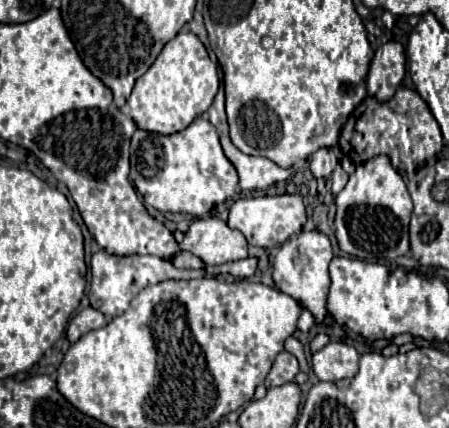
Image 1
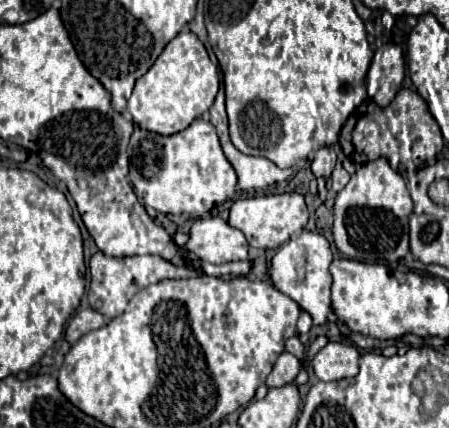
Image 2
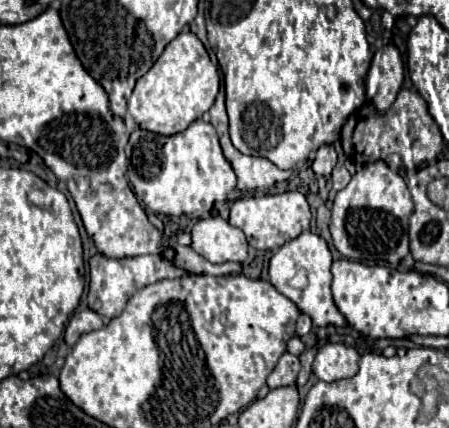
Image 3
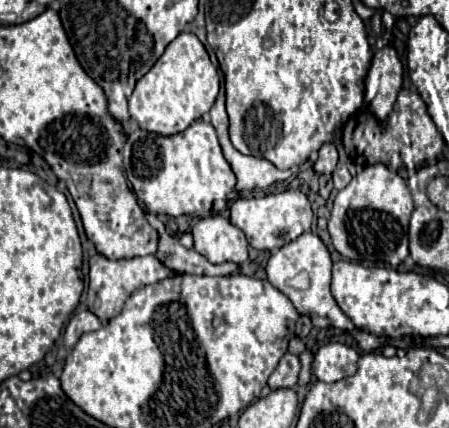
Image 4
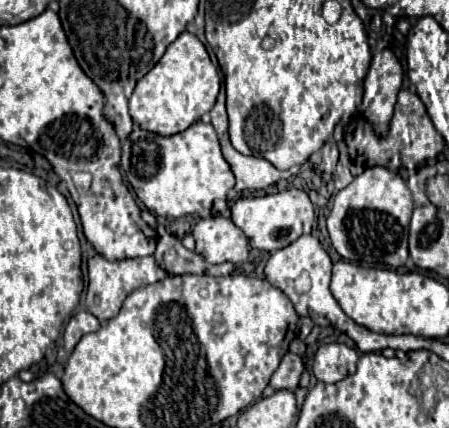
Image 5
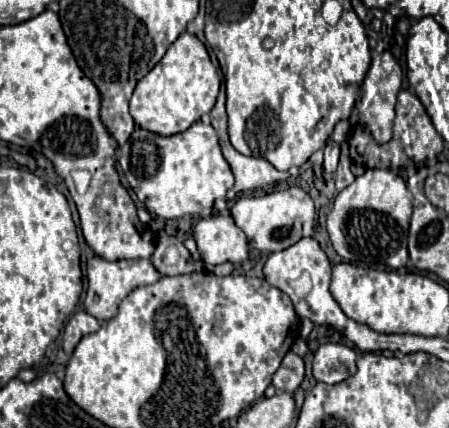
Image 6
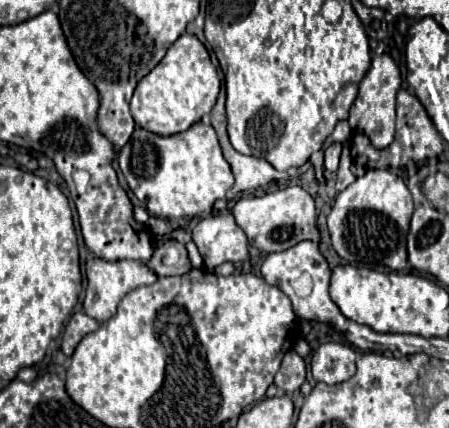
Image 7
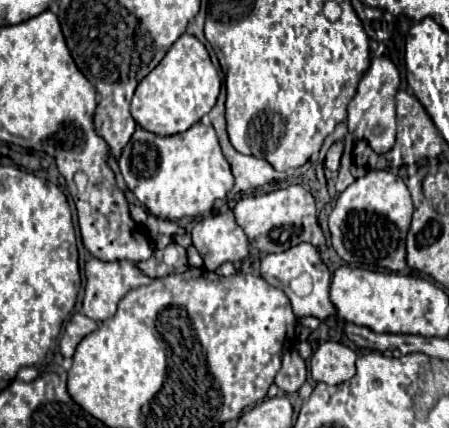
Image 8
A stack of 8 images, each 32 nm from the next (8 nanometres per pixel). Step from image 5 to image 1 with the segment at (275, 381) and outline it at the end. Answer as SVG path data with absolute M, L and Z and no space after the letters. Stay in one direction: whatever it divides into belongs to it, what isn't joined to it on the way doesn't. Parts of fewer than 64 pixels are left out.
M282 350L282 352L276 356L274 364L272 364L272 370L270 370L270 374L266 376L264 386L266 386L266 388L274 388L274 386L282 386L282 384L286 384L286 382L292 382L294 376L298 374L298 370L300 370L300 368L298 368L296 356L292 356L290 352Z

